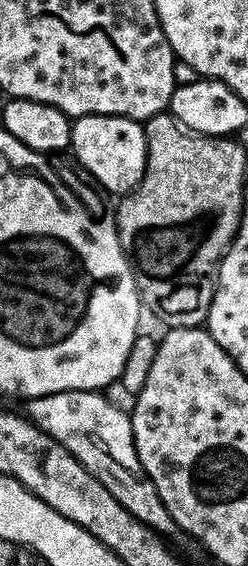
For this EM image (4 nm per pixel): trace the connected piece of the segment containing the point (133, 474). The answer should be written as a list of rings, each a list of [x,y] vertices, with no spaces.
[[[61,391],[51,395],[41,395],[25,404],[24,414],[41,431],[48,433],[48,437],[60,441],[60,445],[64,445],[64,449],[68,449],[68,453],[72,453],[76,461],[80,461],[80,465],[88,469],[88,473],[95,475],[106,486],[108,493],[112,493],[112,497],[116,497],[116,501],[120,501],[120,505],[124,505],[124,509],[132,513],[132,517],[136,517],[143,525],[157,531],[159,535],[170,537],[170,534],[175,534],[176,528],[164,501],[156,493],[156,485],[152,485],[144,465],[140,465],[140,457],[134,448],[130,416],[125,410],[122,412],[116,404],[109,403],[102,395],[105,394],[98,391]]]

